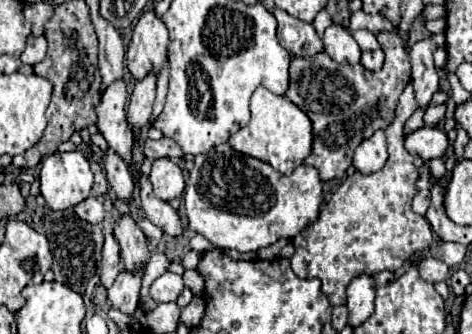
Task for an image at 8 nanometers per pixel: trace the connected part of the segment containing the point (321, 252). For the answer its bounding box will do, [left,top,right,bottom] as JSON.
[291,82,433,306]

